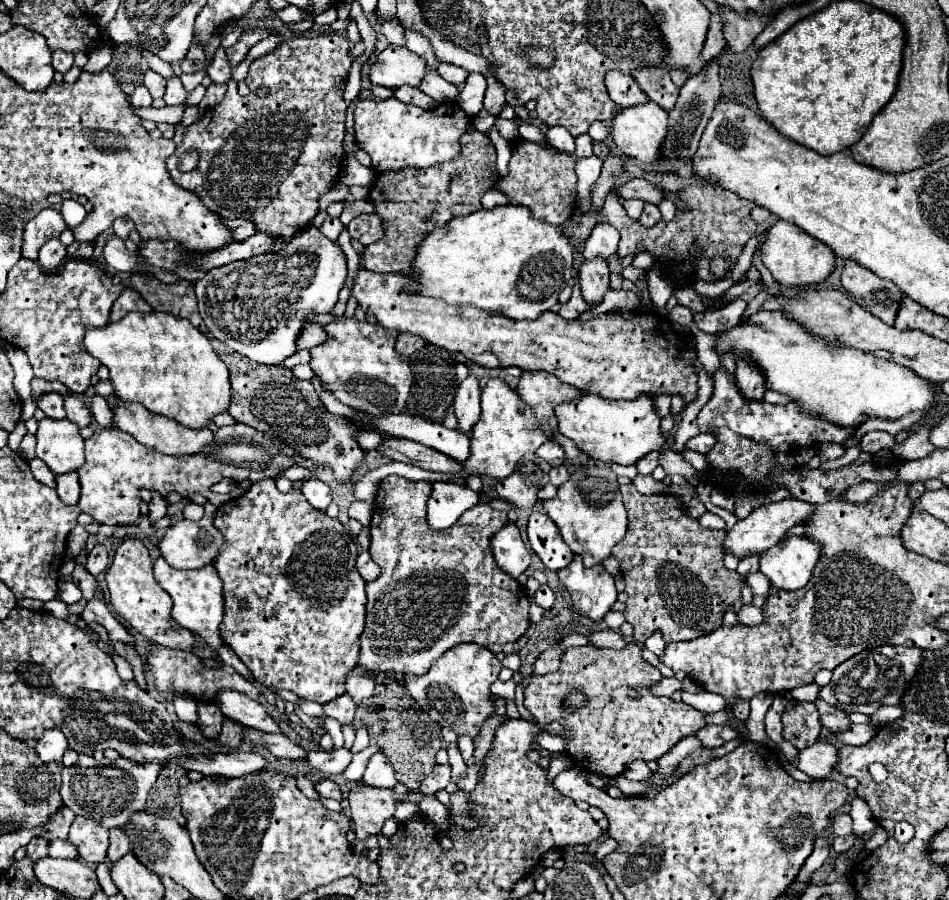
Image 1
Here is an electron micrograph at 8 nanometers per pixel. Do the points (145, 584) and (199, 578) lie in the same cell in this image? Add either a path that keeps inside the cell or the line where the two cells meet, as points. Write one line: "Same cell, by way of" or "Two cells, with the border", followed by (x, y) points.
Two cells, with the border (154, 561), (153, 574), (155, 580), (172, 598), (171, 616), (173, 620), (189, 630), (189, 632), (192, 632), (194, 637), (196, 637)

